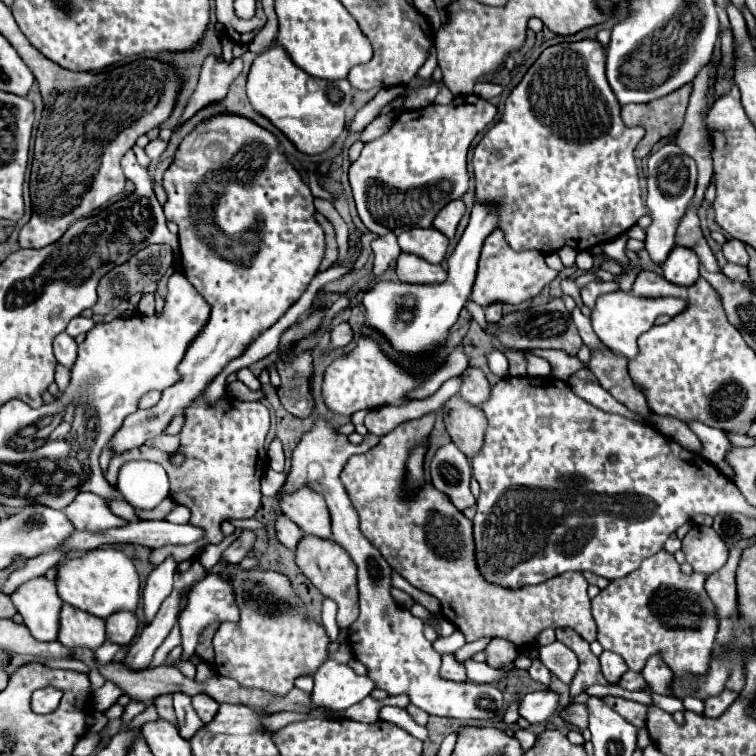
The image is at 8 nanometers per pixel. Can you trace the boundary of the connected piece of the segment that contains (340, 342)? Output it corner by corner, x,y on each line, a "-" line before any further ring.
348,323
336,325
336,327
332,329
332,343
330,343
330,347
344,347
344,345
348,345
352,339
354,339
354,333
352,333
352,327
350,327

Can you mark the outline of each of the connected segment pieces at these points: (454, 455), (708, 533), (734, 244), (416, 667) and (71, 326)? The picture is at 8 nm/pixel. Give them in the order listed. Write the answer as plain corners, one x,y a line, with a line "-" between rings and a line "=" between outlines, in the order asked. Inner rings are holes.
454,443
436,449
432,457
432,485
436,485
460,511
476,503
470,493
470,479
472,465
=
694,525
682,541
682,551
694,571
704,575
718,571
728,559
728,547
712,527
=
728,239
728,243
722,247
722,251
724,251
724,257
728,259
728,261
732,261
732,263
736,263
736,265
742,265
742,267
746,267
748,265
748,253
746,253
746,249
744,249
744,243
740,243
738,239
=
318,419
312,427
310,433
306,433
302,437
302,441
296,445
294,453
292,453
292,469
288,473
288,479
284,483
284,487
280,489
280,493
276,495
276,499
280,501
280,495
290,495
300,487
310,487
312,491
318,491
326,497
330,515
332,515
332,539
346,549
346,553
350,555
350,559
356,563
358,567
358,591
360,591
360,617
350,625
350,647
354,657
366,665
368,669
368,677
376,683
378,689
384,689
388,695
408,695
410,703
420,707
422,711
426,711
428,715
436,715
436,717
454,717
454,719
480,719
480,721
488,721
492,717
496,717
502,711
502,693
494,687
494,685
478,685
478,683
470,683
470,681
448,681
440,677
440,653
432,647
432,643
424,637
422,629
424,629
424,621
414,617
406,607
398,605
390,593
392,589
392,567
386,563
386,559
380,555
380,551
362,535
360,527
358,527
358,515
346,495
344,485
340,483
338,475
342,471
342,467
346,465
346,461
354,455
354,453
362,453
368,451
370,447
374,447
380,439
372,433
368,433
362,441
362,445
352,445
346,437
336,435
334,429
328,427
328,423
324,419
=
78,315
78,317
74,317
74,319
68,323
66,333
68,333
70,337
76,337
76,335
80,335
80,333
86,333
86,331
92,327
92,323
94,323
94,319
86,319
86,317

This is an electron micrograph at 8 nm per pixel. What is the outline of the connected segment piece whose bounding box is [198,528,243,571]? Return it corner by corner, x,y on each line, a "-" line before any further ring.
236,528
232,535
225,537
219,544
210,544
203,548
198,559
200,559
200,563
204,565
206,571
209,571
216,563
220,561
221,554
228,546
230,546
236,539
238,539
242,531
243,529

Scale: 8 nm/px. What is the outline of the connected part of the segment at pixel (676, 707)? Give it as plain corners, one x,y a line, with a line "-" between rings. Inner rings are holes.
651,694
651,698
654,705
662,708
662,710
674,714
677,711
684,711
683,703
680,699
676,699
672,696
663,696
659,694

